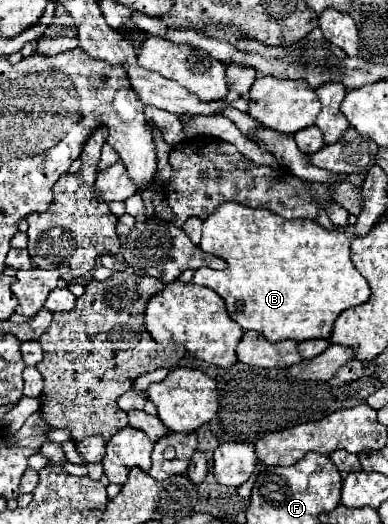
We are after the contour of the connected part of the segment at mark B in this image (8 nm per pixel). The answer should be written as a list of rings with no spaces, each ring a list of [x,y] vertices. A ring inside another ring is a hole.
[[[224,202],[204,220],[200,248],[208,254],[224,258],[228,268],[222,272],[196,270],[192,282],[218,292],[226,302],[230,318],[236,320],[244,330],[262,332],[268,342],[330,338],[338,314],[346,308],[360,306],[370,298],[366,278],[350,260],[348,236],[340,230],[328,232],[314,220],[284,220],[270,210],[254,210],[236,202]]]

